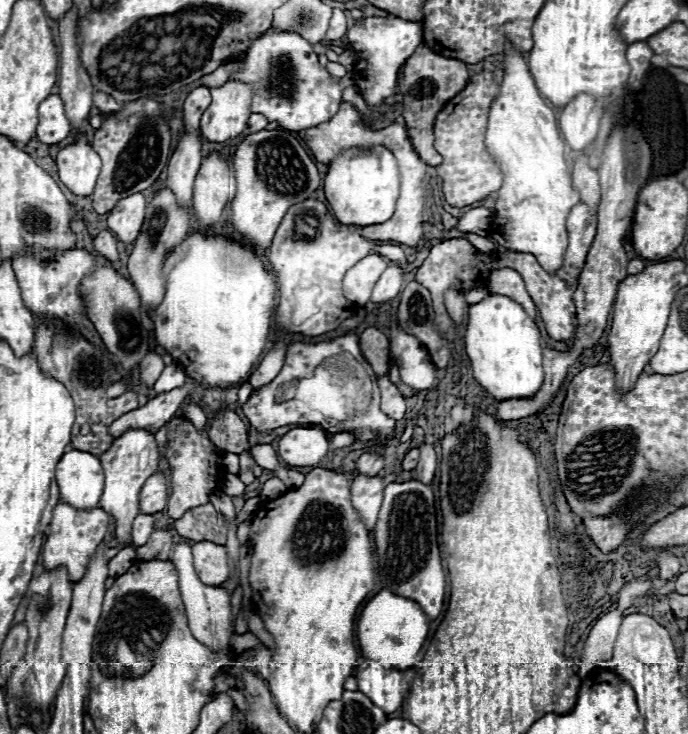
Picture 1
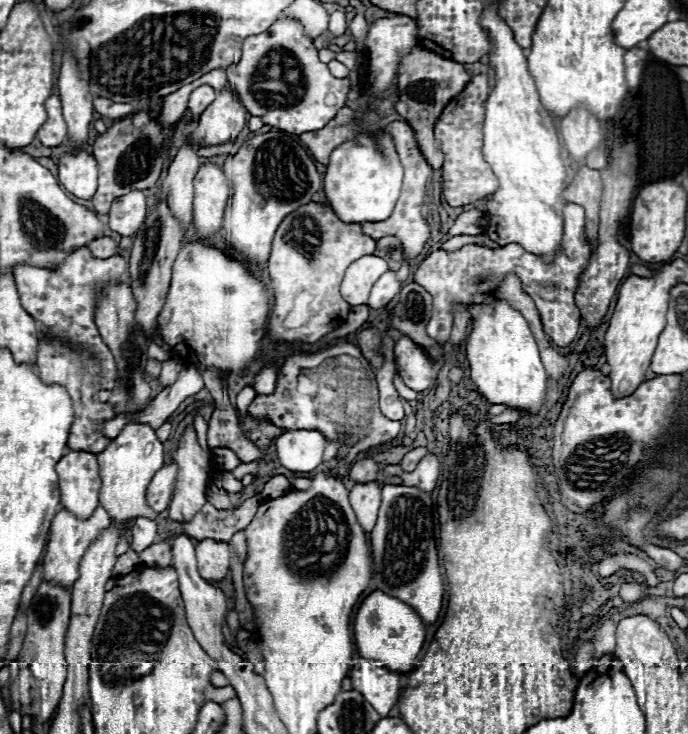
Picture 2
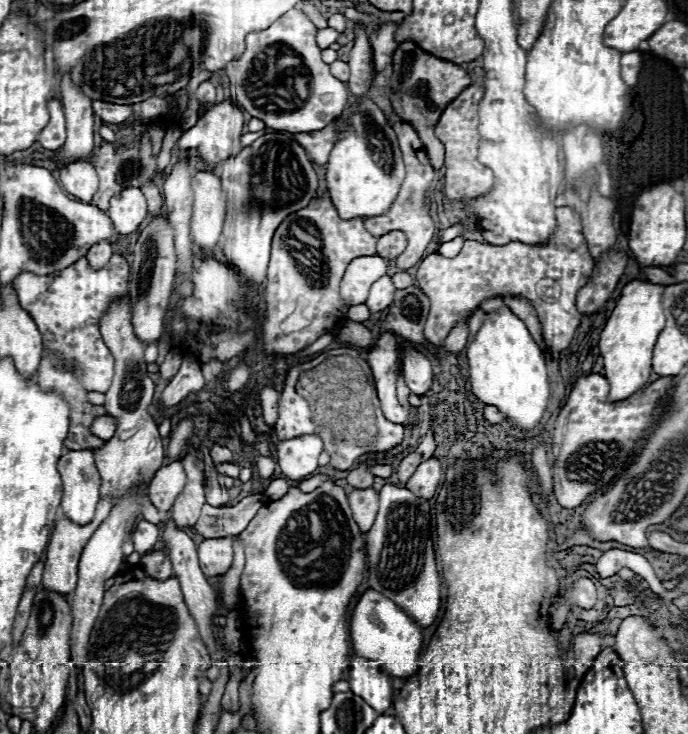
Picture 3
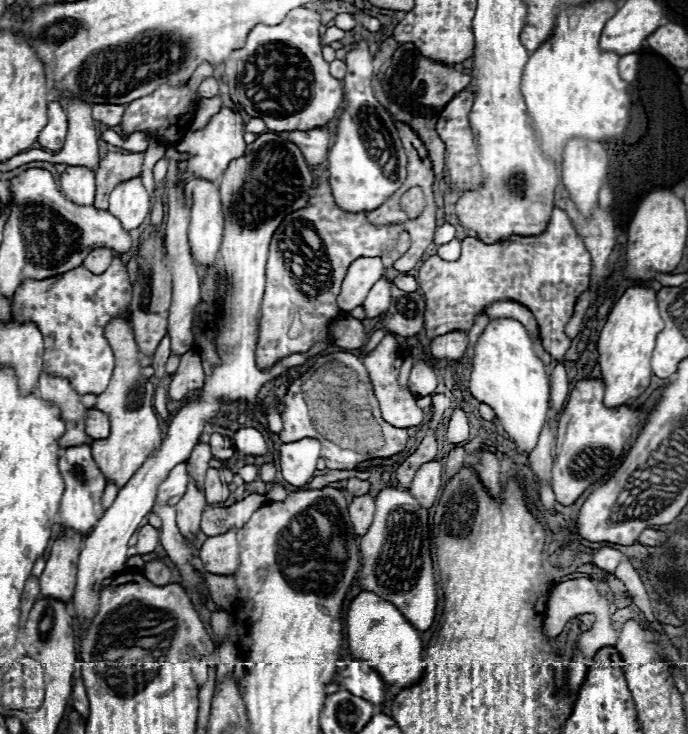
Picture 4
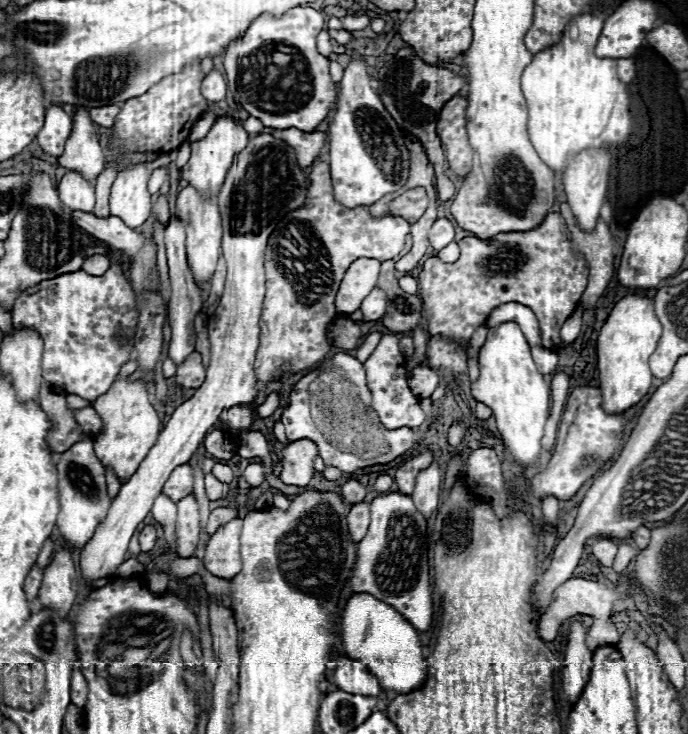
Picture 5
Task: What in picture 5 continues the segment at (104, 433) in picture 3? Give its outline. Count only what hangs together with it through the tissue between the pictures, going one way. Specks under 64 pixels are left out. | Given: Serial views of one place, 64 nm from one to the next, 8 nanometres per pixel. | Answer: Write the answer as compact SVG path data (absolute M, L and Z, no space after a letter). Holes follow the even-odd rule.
M92 406L76 410L76 420L78 420L78 424L82 426L84 434L86 434L86 436L92 436L92 438L98 436L98 434L102 432L102 428L104 428L102 418L98 416L98 412L96 412Z

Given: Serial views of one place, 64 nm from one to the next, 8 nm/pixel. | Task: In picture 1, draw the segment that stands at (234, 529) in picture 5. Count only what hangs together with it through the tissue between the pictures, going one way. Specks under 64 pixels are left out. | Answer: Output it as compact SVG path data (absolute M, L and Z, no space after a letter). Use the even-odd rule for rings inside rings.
M198 542L192 544L192 558L194 558L194 570L202 584L216 584L220 586L228 574L228 554L226 548L214 542Z

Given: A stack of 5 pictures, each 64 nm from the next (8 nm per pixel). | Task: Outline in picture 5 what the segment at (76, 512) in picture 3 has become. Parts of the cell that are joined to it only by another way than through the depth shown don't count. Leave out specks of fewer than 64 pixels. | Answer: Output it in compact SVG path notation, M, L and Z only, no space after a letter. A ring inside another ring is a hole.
M86 438L82 442L76 442L72 448L68 448L60 462L58 462L58 490L60 490L60 514L58 514L58 528L66 540L66 546L70 548L82 548L94 534L96 526L104 520L110 498L106 494L106 478L104 478L104 466L94 456L92 450L92 438Z

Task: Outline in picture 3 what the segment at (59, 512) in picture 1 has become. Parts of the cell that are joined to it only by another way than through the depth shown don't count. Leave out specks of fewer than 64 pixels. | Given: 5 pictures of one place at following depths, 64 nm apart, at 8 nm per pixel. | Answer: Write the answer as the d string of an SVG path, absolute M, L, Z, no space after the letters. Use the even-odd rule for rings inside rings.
M108 498L100 500L98 502L98 508L96 508L96 516L90 524L72 524L72 520L68 520L66 516L58 518L56 524L54 524L54 530L52 530L52 536L50 536L50 542L48 542L48 548L46 548L46 560L44 560L44 578L42 578L42 586L48 588L48 590L54 590L54 592L60 592L60 594L68 594L76 588L76 578L78 578L78 560L80 560L80 552L84 550L84 544L90 540L90 536L96 532L96 528L108 518L108 512L110 512L112 504Z

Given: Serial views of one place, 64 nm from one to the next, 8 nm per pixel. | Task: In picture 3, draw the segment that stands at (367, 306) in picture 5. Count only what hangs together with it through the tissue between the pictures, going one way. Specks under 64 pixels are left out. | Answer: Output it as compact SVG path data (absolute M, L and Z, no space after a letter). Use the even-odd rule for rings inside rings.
M386 274L386 276L378 278L372 284L368 300L366 300L366 306L370 308L370 312L380 312L380 310L384 310L384 308L388 308L392 304L394 292L396 292L396 286L392 282L392 276Z

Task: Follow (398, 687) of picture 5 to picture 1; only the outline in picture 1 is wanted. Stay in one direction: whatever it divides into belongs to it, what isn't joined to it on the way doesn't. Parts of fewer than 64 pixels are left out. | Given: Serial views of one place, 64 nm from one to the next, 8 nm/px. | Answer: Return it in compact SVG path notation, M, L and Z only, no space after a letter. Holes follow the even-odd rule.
M386 588L378 592L362 610L358 618L358 642L366 660L380 662L386 668L408 668L420 652L428 636L428 616L422 608L404 596L396 596Z

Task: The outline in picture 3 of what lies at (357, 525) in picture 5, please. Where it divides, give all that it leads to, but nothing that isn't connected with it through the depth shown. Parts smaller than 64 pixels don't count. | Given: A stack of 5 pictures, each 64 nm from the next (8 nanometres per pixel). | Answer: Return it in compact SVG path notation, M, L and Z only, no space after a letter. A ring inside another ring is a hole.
M374 488L352 490L348 498L350 498L350 508L356 524L360 526L362 532L368 532L378 514L378 492Z

